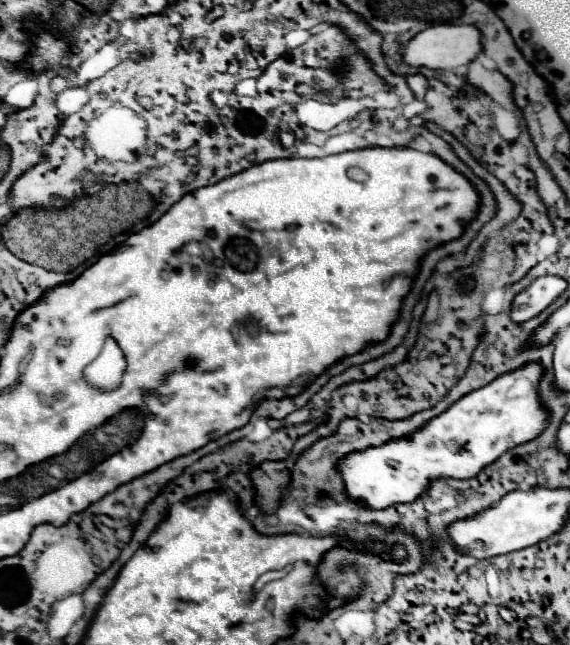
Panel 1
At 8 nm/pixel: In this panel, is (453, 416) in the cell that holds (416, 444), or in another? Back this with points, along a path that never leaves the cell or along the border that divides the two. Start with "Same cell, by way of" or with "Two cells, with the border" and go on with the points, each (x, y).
Same cell, by way of (434, 429)

